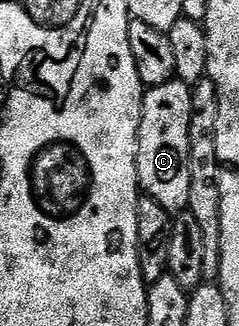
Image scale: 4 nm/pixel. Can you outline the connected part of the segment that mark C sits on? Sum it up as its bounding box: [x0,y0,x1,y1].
[136,77,192,213]

